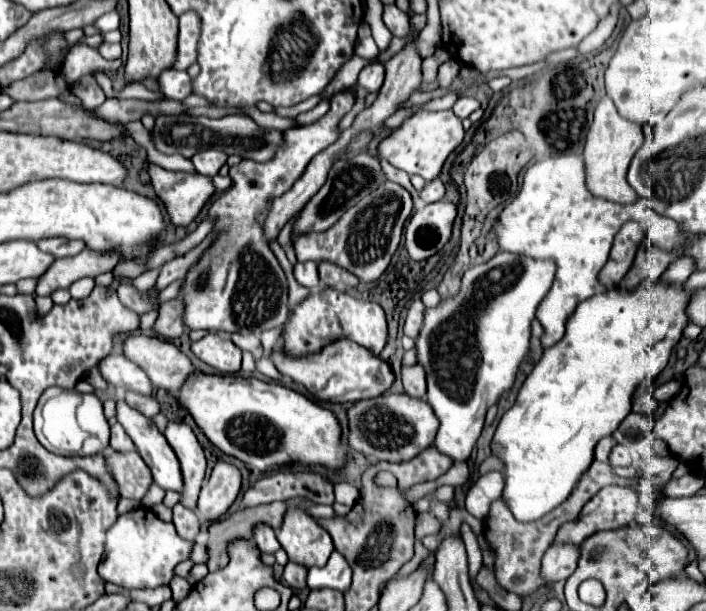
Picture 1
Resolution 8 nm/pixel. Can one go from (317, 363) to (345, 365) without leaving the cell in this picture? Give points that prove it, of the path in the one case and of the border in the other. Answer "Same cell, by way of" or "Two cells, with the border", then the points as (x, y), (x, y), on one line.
Same cell, by way of (330, 367)

